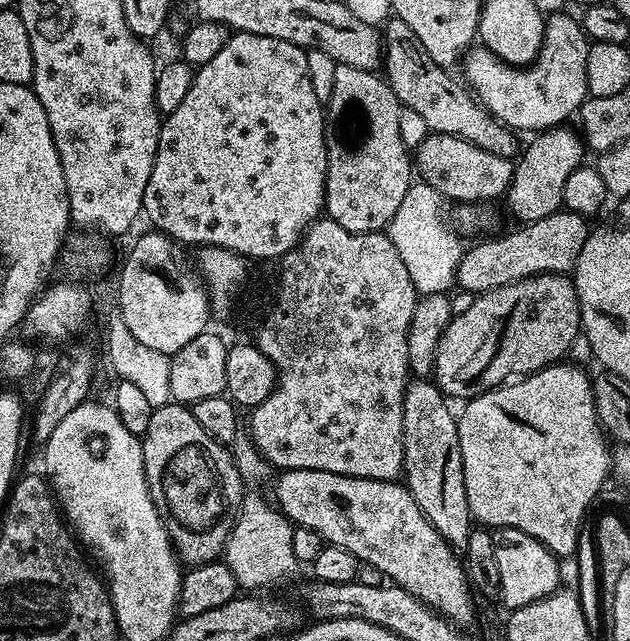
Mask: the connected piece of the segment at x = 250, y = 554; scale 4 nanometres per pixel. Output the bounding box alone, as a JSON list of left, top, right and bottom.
[226,499,298,590]

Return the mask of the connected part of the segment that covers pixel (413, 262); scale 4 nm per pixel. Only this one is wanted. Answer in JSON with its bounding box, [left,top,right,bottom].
[386,182,465,296]

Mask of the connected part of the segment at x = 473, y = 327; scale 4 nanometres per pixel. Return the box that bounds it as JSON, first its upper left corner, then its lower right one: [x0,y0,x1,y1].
[434,272,582,398]

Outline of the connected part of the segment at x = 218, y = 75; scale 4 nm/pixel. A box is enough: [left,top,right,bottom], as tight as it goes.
[143,32,326,260]

